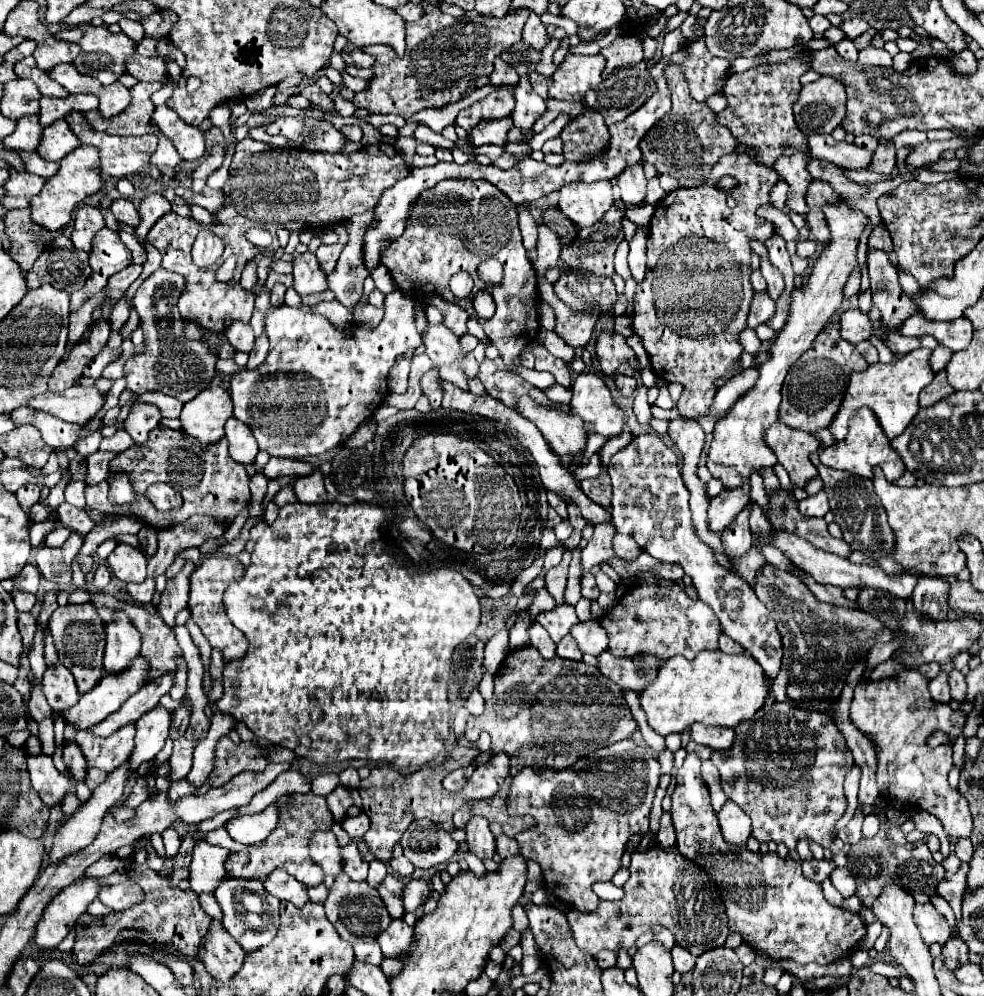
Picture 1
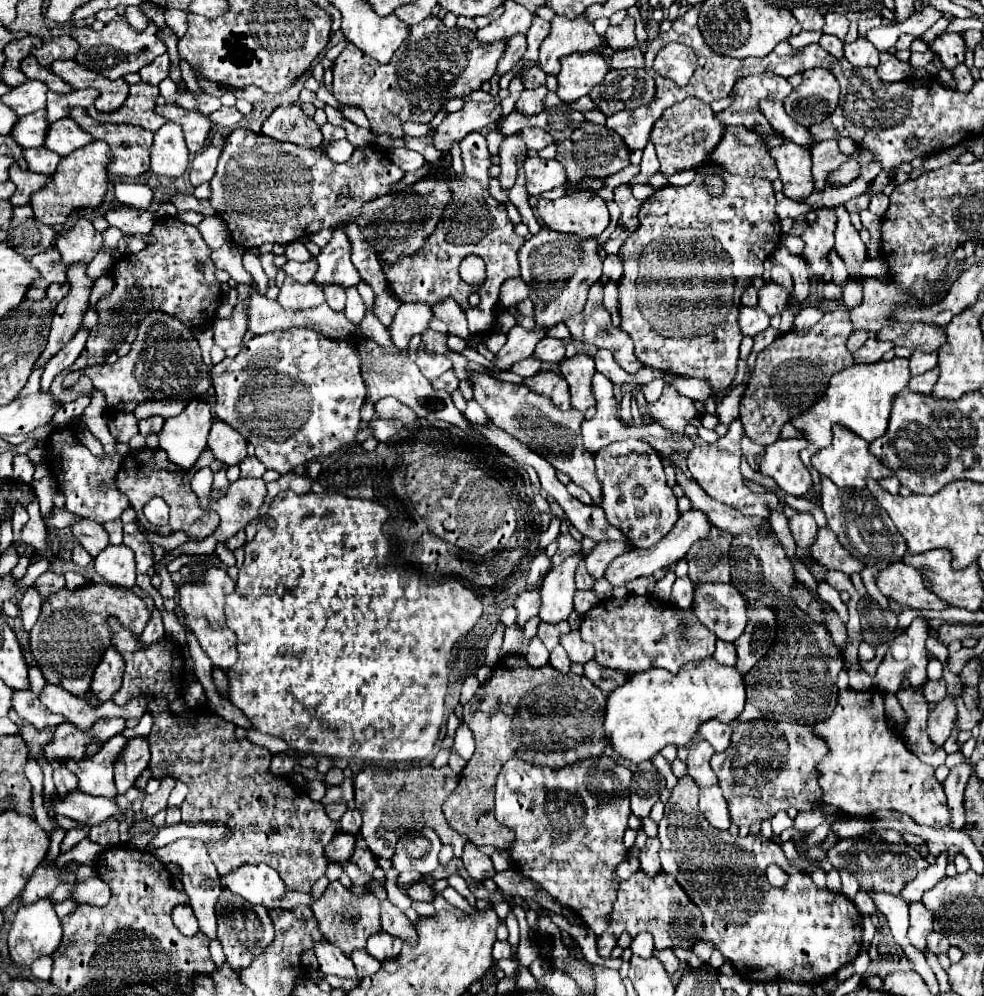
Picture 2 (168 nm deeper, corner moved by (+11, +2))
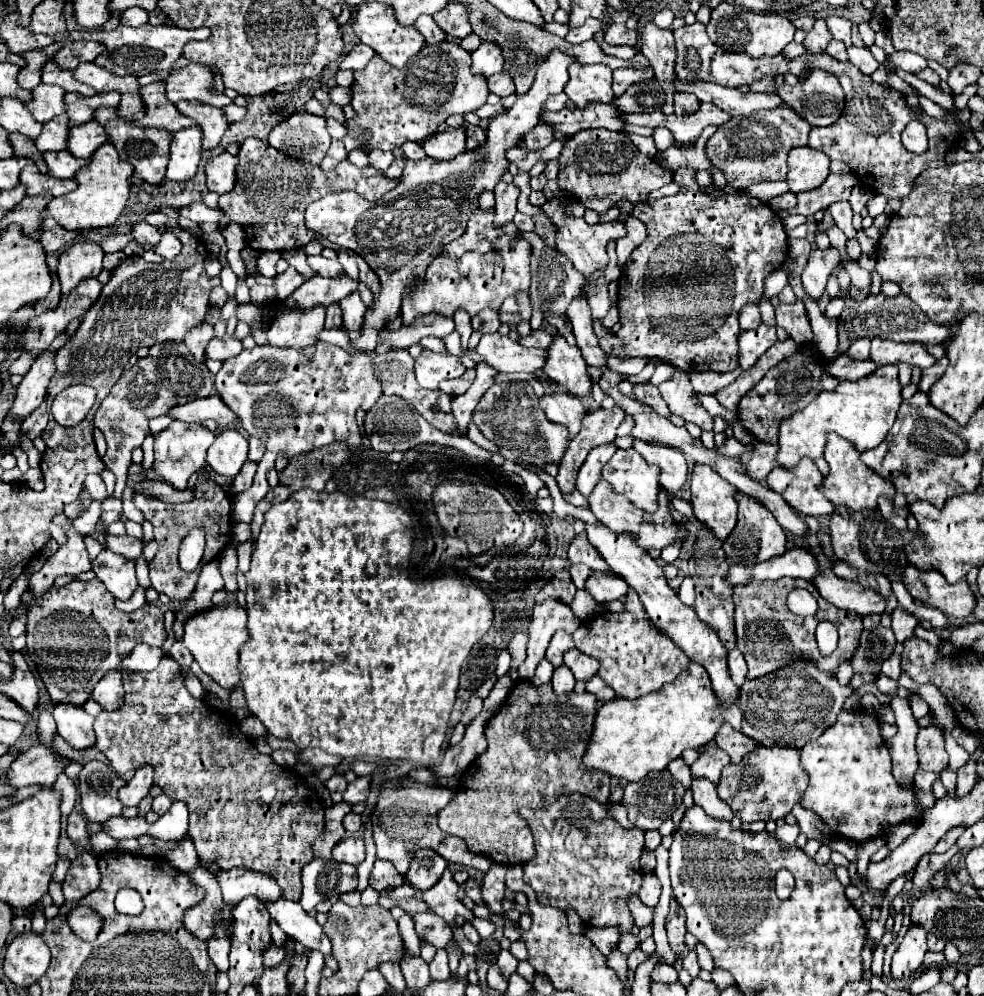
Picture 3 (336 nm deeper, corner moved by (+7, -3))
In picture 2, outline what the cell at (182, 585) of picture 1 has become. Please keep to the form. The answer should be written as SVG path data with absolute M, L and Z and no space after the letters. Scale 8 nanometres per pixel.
M155 609L151 615L151 621L147 623L145 631L139 637L139 643L141 643L141 647L149 647L149 645L161 641L163 637L165 637L165 629L163 629L163 621L161 621L161 613Z

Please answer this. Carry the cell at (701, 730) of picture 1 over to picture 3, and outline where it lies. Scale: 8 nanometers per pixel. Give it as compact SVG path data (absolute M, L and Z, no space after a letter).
M729 724L721 726L721 732L717 732L717 736L715 736L715 744L729 754L733 764L741 764L743 756L749 754L757 746L757 742L753 738L741 734L735 728L729 728Z

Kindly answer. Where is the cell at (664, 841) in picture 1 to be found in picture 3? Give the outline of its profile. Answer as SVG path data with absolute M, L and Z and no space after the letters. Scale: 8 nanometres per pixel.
M655 872L645 874L645 876L643 876L641 890L639 890L639 898L643 900L643 904L647 904L647 906L657 906L659 894L661 894L661 882L659 882L657 874L655 874Z

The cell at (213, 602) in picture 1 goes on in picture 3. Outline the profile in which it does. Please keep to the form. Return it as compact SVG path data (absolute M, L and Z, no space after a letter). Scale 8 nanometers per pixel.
M229 600L223 606L213 608L199 614L193 614L185 622L183 644L191 650L193 658L201 666L205 674L209 674L217 684L231 690L239 684L239 646L247 640L247 612L239 606L237 600Z

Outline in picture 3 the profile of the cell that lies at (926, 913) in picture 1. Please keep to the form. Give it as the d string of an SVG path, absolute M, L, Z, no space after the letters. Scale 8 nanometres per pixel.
M911 924L899 950L893 954L891 976L895 980L909 978L923 964L925 952L927 952L927 932L921 928L921 924Z

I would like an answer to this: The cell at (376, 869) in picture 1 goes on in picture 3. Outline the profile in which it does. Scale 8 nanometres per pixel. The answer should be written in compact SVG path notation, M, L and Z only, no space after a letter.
M315 858L303 868L303 896L299 904L311 912L319 902L351 890L357 890L357 868L353 864Z

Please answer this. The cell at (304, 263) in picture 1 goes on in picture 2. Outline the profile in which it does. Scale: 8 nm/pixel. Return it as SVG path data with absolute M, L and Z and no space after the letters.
M285 279L285 283L279 289L277 301L283 309L309 309L321 305L325 301L325 295L321 287L313 287L313 281L301 285L293 283L293 279Z

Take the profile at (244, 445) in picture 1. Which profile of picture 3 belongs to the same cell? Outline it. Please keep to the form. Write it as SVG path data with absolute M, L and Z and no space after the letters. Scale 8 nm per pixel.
M221 430L207 452L207 466L221 476L233 478L247 460L247 438L237 430Z

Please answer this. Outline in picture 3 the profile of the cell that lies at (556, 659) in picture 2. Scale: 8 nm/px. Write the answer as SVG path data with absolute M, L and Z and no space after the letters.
M561 664L561 668L555 668L551 684L553 684L555 694L563 694L563 692L571 692L571 690L573 690L575 678L573 678L573 674L569 672L569 668L565 668L565 664Z

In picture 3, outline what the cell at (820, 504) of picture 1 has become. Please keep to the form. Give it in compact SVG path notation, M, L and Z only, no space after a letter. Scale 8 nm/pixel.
M791 548L785 556L777 556L769 560L769 564L757 564L755 568L743 568L743 566L731 566L729 568L729 582L731 584L745 584L747 578L755 580L777 580L781 576L791 578L803 578L807 582L813 582L813 576L817 576L817 560L807 548Z

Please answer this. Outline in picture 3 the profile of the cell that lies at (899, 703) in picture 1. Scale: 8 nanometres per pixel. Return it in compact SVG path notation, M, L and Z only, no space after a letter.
M841 712L833 728L827 728L825 734L801 748L801 764L809 772L809 786L805 790L805 796L801 798L801 806L817 812L833 832L861 842L867 838L875 838L879 832L885 832L887 828L897 826L905 820L921 824L921 816L917 812L919 792L915 784L913 788L901 788L901 784L897 784L897 780L893 778L891 756L881 736L881 724L875 716L865 712Z

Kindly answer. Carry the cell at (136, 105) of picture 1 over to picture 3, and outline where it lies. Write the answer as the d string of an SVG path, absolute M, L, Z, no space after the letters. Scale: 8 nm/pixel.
M153 82L141 88L141 100L145 104L145 118L135 120L139 128L163 128L167 132L177 132L181 128L187 128L193 124L193 120L185 118L177 112L175 104L165 98L165 84Z

